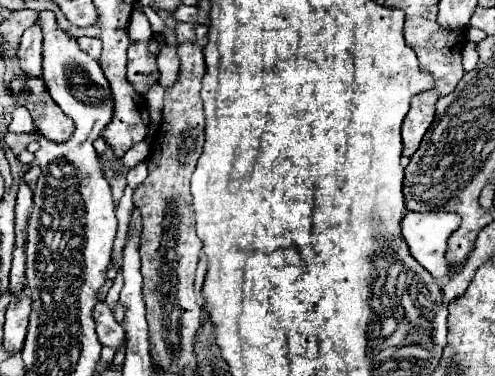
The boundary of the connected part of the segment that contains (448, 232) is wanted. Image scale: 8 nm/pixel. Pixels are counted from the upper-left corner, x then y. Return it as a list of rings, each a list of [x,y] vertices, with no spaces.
[[[406,212],[404,222],[402,222],[402,234],[404,240],[408,242],[408,248],[412,256],[434,276],[434,278],[446,278],[452,274],[452,266],[448,266],[446,260],[446,250],[448,250],[448,238],[460,228],[460,218],[454,212],[426,212],[426,214],[416,214],[416,212]]]

